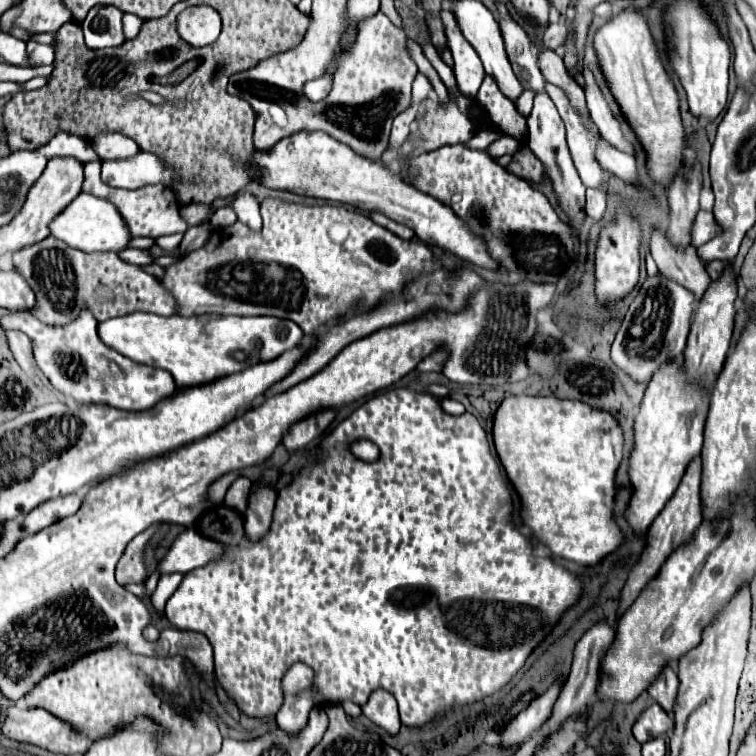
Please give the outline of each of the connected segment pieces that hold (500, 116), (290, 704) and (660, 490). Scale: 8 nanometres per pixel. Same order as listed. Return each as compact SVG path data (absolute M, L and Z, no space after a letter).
M491 77L483 79L483 85L479 87L475 99L477 105L483 107L483 111L489 115L493 125L497 125L505 135L519 142L527 140L528 128L525 117L515 109L515 105L511 105L511 101L507 101L499 93L499 87L495 85L495 81L491 81Z
M295 663L283 677L285 703L277 713L277 725L289 735L299 735L307 725L309 711L317 705L311 697L313 669L305 663Z
M671 361L671 365L663 365L663 369L659 369L659 373L655 373L655 377L649 381L641 403L641 411L633 423L633 451L629 457L629 471L627 471L633 493L629 499L629 507L623 513L623 517L637 535L645 533L651 527L655 517L663 511L669 497L679 487L679 481L687 465L701 453L707 411L709 411L709 393L693 387L687 381L687 377L683 377L683 369L677 361Z

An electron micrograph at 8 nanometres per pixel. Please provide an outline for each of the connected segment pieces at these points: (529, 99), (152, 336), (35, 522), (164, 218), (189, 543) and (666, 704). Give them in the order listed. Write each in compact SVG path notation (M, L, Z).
M525 89L523 91L523 95L519 97L519 111L527 117L529 113L531 113L531 107L533 107L533 97L535 97L535 91L531 91L531 89Z
M133 313L99 323L99 339L129 357L135 363L161 367L169 371L177 387L195 387L219 377L239 373L259 361L271 361L283 351L295 347L303 331L289 319L279 317L233 317L233 315L205 315L205 317L159 317L153 313Z
M67 495L67 497L57 497L51 501L45 501L43 505L35 507L23 521L21 529L23 533L37 533L49 525L53 525L59 519L65 519L67 515L75 513L81 505L81 495Z
M99 161L85 163L85 181L83 181L81 189L95 195L95 197L111 201L117 207L117 211L121 213L121 217L127 223L133 237L159 237L159 235L171 235L171 233L185 233L187 231L187 223L183 221L183 217L179 217L179 203L175 201L175 195L169 187L165 187L165 185L143 185L135 191L113 189L109 185L101 183L99 165L101 165Z
M187 527L177 535L167 555L157 563L159 575L167 573L187 573L191 569L203 567L213 559L223 555L223 545L201 537L201 533L193 527Z
M667 665L661 669L659 677L655 681L651 681L651 685L647 687L647 693L671 715L673 703L675 703L675 689L679 687L677 683L677 675L675 671Z

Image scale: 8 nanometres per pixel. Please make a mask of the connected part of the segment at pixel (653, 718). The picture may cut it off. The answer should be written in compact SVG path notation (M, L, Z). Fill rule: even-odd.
M653 703L641 713L637 723L633 725L633 735L639 743L645 743L649 739L667 735L671 729L673 729L673 719L657 703Z

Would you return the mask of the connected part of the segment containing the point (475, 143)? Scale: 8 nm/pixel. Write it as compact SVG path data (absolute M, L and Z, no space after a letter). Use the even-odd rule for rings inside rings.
M479 131L471 141L467 141L467 145L475 147L475 149L487 149L493 141L497 141L503 133L501 131Z

